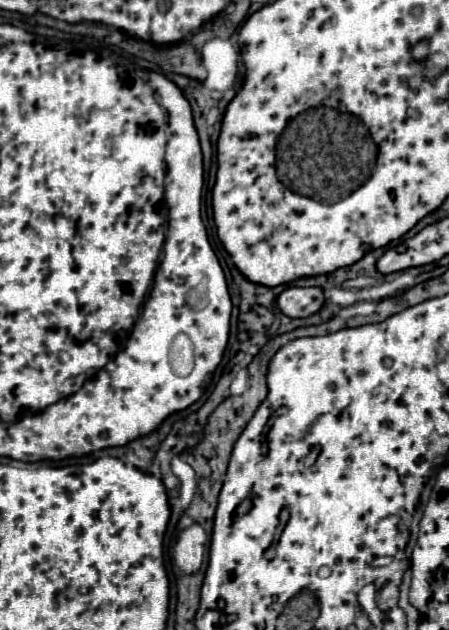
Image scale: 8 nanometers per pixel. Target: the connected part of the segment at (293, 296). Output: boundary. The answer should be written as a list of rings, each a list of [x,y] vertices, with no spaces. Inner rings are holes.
[[[286,288],[278,298],[276,304],[282,314],[290,318],[308,318],[316,314],[324,304],[322,288]]]

